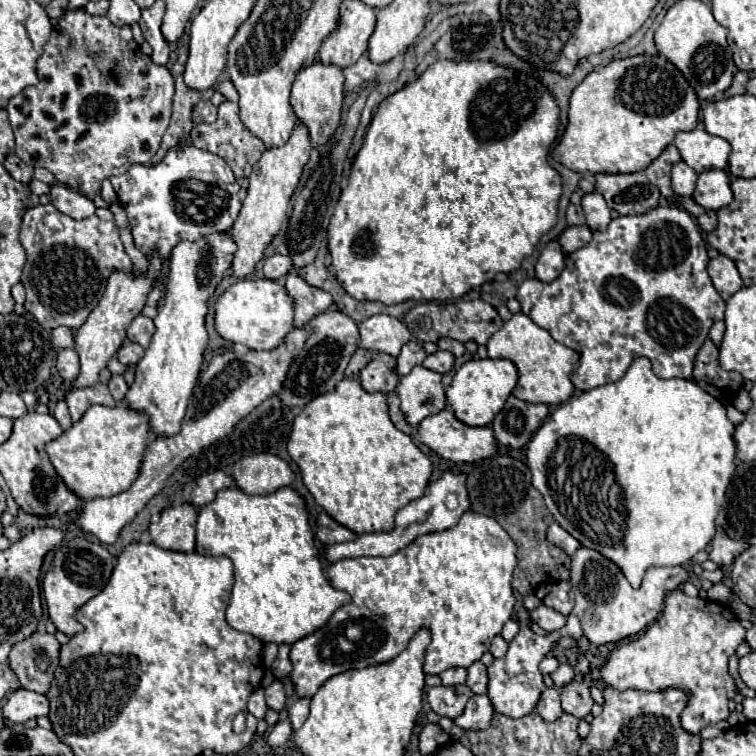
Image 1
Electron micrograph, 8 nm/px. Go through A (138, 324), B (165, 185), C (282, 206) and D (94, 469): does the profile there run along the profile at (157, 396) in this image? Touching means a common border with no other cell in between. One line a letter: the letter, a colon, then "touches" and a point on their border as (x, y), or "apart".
A: touches (154, 333)
B: touches (190, 241)
C: touches (234, 252)
D: touches (141, 414)

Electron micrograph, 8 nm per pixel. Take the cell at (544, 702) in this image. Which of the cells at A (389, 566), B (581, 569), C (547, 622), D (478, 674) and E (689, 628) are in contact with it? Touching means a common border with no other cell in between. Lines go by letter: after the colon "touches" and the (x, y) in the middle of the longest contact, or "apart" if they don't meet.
A: apart
B: apart
C: apart
D: apart
E: apart

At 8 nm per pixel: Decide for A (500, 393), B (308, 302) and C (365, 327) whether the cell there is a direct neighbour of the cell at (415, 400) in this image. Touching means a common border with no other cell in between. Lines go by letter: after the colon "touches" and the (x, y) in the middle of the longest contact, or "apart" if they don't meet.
A: touches (445, 397)
B: apart
C: apart

